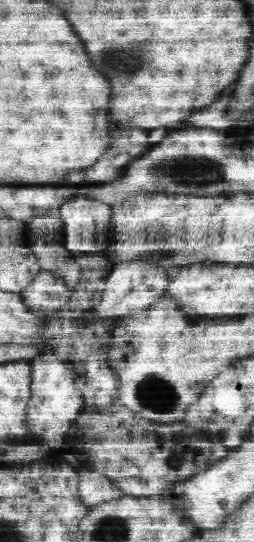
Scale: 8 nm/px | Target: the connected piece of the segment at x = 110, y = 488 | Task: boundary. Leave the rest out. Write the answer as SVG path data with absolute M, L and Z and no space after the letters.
M82 471L80 473L80 499L84 505L92 509L98 503L114 501L124 497L124 491L118 489L108 477L96 471Z

